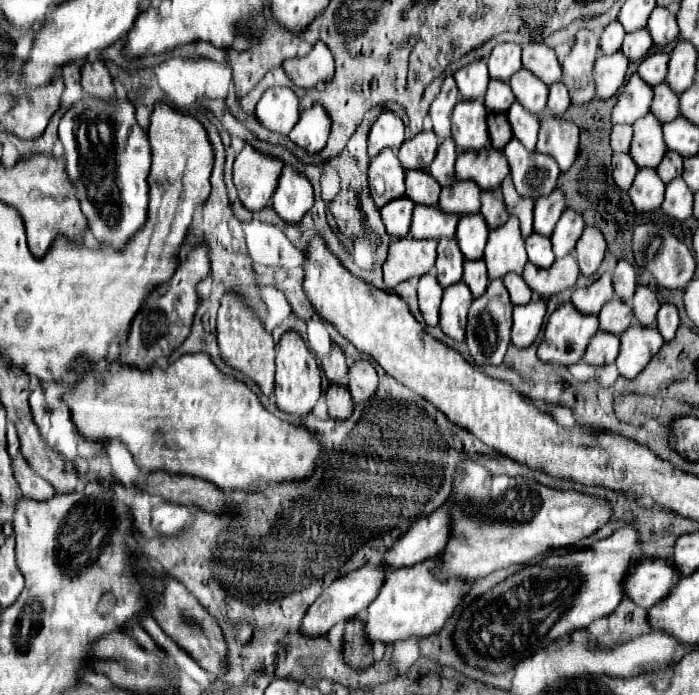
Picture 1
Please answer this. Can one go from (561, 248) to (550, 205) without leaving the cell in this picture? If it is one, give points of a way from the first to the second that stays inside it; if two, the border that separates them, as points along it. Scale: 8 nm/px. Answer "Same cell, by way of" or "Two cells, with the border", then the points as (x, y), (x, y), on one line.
Two cells, with the border (550, 237), (553, 233), (553, 230), (555, 229), (555, 226), (557, 225), (557, 222), (559, 222), (559, 220), (561, 219), (562, 213), (566, 209)

